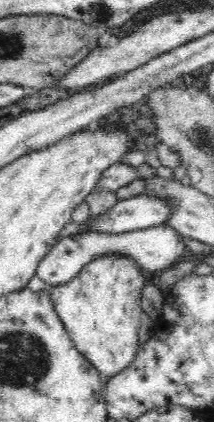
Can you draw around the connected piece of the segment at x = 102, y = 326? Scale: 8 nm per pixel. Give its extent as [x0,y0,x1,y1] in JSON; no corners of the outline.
[48,252,145,382]

